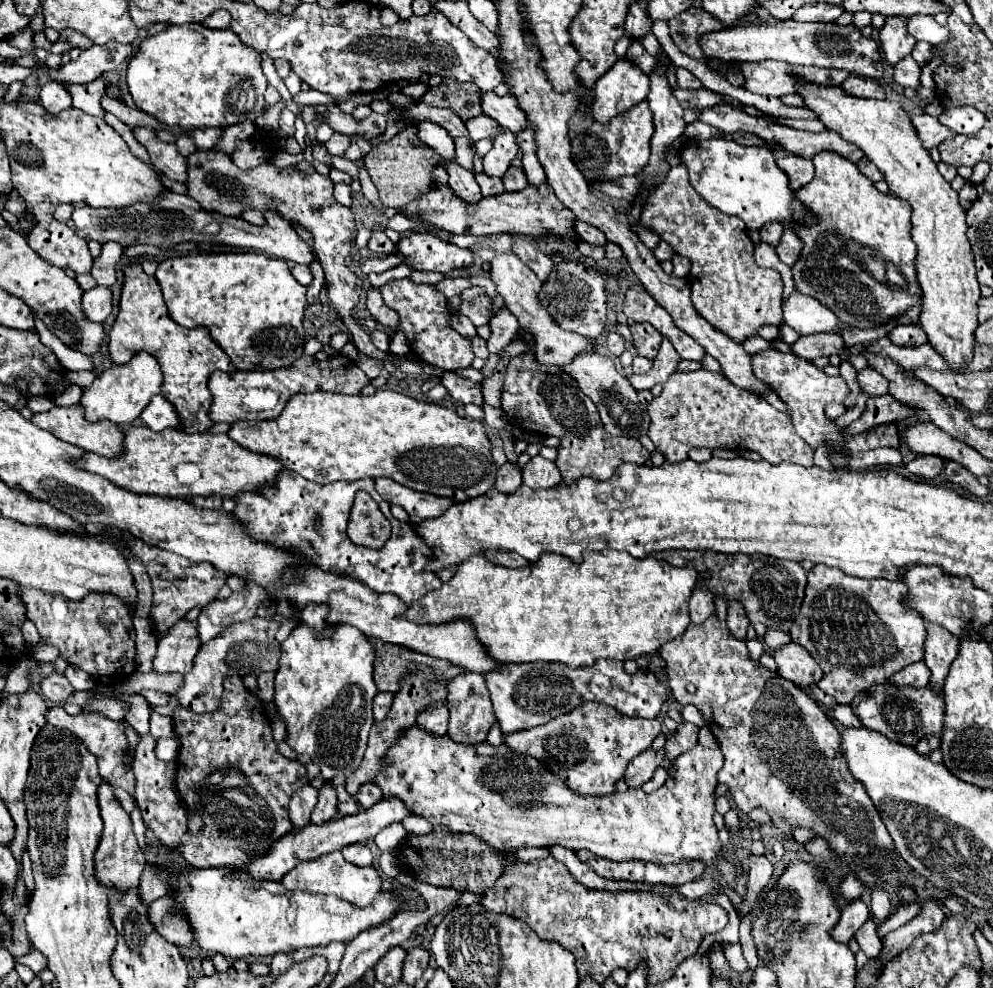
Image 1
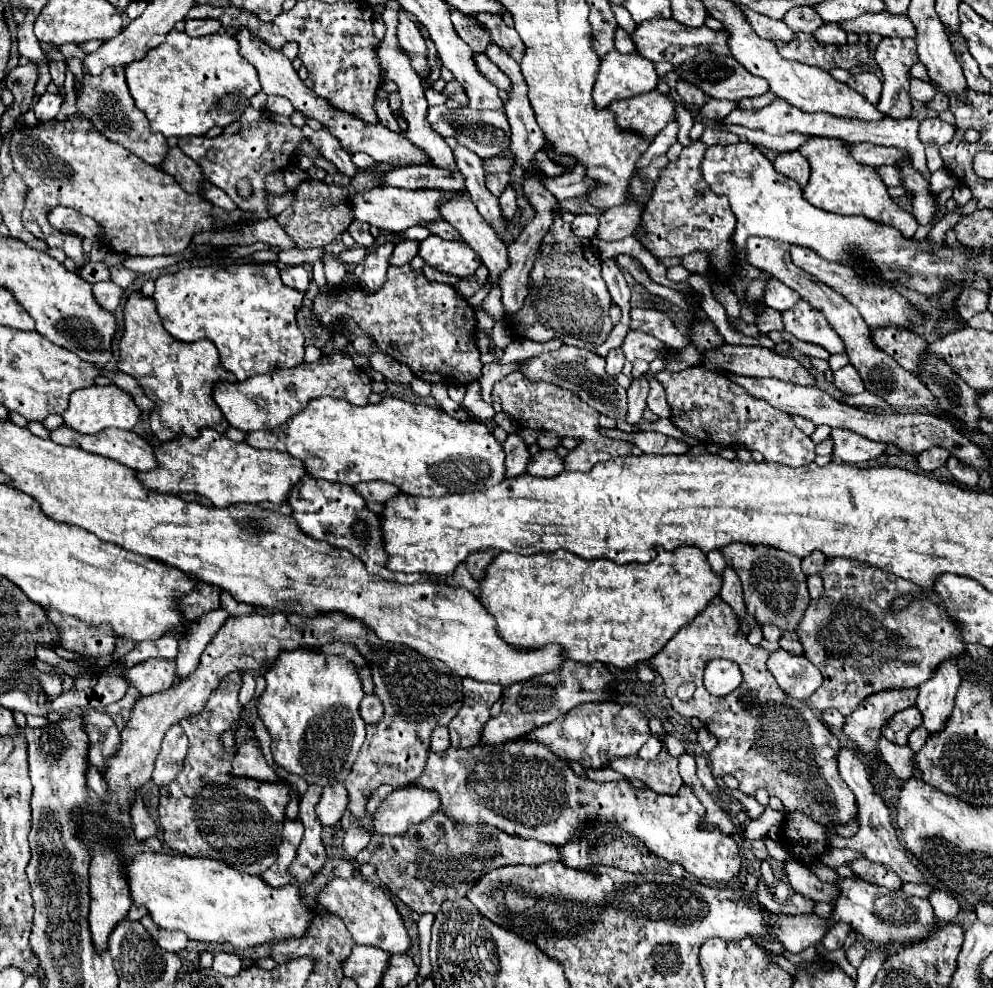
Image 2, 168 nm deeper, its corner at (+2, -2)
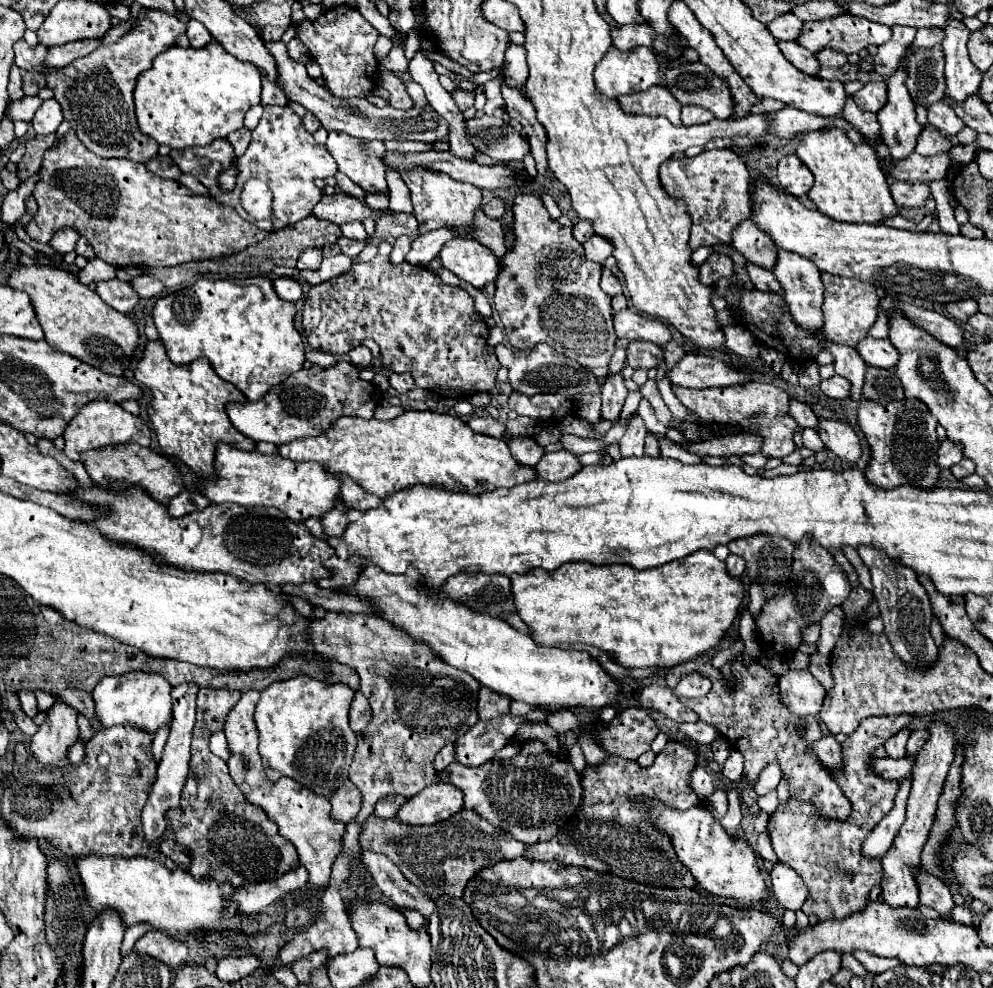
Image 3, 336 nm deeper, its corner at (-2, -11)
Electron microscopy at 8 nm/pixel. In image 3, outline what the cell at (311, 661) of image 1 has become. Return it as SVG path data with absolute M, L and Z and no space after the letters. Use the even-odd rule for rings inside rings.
M306 674L270 684L256 704L256 726L260 732L260 754L266 776L280 780L288 776L318 796L330 798L348 780L348 770L358 744L350 728L350 704L354 690L346 684L326 684Z

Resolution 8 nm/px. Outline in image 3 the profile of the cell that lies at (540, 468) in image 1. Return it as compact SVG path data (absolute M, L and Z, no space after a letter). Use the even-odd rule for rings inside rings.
M558 450L558 452L544 454L534 470L536 470L538 478L542 478L542 480L562 482L562 480L574 476L580 468L582 468L582 464L578 462L576 454L572 454L568 450Z

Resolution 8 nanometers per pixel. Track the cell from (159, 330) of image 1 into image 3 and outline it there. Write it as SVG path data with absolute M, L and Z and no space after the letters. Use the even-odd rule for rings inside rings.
M160 338L148 340L134 370L134 378L152 394L152 402L146 406L146 412L150 416L162 452L170 458L182 460L198 476L214 476L214 450L218 442L226 442L230 446L236 446L238 450L254 450L254 440L240 434L232 426L224 410L226 402L236 400L234 394L238 390L216 376L208 358L198 358L190 364L172 364Z

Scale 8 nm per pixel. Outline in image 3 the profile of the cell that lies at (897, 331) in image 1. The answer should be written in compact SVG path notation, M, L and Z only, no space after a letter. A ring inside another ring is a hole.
M864 338L858 346L856 346L858 354L862 356L862 360L868 366L878 366L878 368L894 368L900 360L900 354L896 350L894 344L890 344L890 340L878 340L878 338Z

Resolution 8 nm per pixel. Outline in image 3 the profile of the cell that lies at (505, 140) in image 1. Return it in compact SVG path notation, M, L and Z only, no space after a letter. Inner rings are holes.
M492 198L488 204L484 204L484 212L490 216L490 218L502 218L504 216L504 200L500 198Z

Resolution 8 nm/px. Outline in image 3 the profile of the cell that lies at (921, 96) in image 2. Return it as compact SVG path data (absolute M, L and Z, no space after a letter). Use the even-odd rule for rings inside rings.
M944 102L930 104L930 106L928 106L928 122L930 122L936 130L940 130L940 132L944 132L944 134L950 134L950 136L954 136L958 130L964 128L964 122L962 122L962 120L954 114L954 110L952 110L948 104L944 104Z

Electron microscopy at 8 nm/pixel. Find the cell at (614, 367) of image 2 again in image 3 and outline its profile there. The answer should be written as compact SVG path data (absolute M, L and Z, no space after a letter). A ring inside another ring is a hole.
M622 372L610 374L602 386L602 418L618 420L626 396L628 396L628 388L624 384Z

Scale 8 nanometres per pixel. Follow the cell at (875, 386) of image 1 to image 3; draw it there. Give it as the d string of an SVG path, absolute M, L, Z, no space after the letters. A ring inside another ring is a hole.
M832 376L828 380L822 380L820 382L820 390L828 396L828 398L836 398L836 400L844 400L844 398L850 398L850 388L852 384L842 378L842 376Z

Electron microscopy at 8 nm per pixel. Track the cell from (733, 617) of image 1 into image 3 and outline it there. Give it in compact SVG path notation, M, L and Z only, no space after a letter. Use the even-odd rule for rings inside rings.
M728 556L728 560L726 560L726 568L728 568L728 574L732 576L732 578L740 578L742 576L742 572L744 572L744 560L740 560L738 556Z

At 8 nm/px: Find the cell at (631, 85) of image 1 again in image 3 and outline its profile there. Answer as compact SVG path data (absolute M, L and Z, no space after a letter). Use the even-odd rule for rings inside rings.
M612 48L596 66L594 80L598 92L606 98L644 92L660 84L660 64L648 48L640 48L640 52L620 52Z

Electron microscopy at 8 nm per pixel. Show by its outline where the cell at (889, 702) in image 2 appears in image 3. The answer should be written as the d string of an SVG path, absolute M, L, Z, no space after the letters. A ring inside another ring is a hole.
M912 714L870 716L868 720L862 720L856 732L848 734L846 742L842 744L844 772L834 772L834 780L842 786L844 794L852 802L852 814L848 820L838 822L822 818L812 804L800 804L792 798L786 806L778 806L778 810L770 816L768 834L778 860L796 870L808 886L810 896L802 906L806 914L816 914L818 920L846 918L864 908L870 888L880 884L880 860L864 860L864 856L860 856L860 844L868 832L872 832L872 828L892 810L900 784L884 780L872 770L870 764L874 760L874 750L884 746L892 734L908 726L914 718L916 716Z

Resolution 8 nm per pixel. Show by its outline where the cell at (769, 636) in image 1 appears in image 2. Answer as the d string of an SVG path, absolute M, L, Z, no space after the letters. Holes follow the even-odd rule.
M792 631L792 633L784 633L784 637L778 641L778 645L784 649L784 651L790 651L790 653L798 653L802 655L804 653L804 647L802 643L798 643L798 635Z

